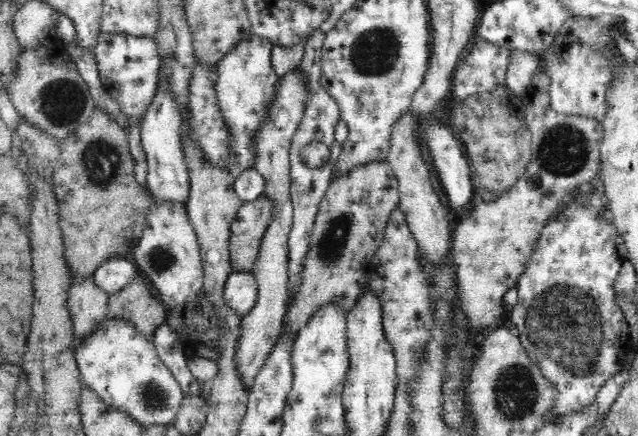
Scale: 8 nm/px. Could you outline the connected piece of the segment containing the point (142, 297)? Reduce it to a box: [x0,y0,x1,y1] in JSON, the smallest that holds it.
[107,273,168,342]

